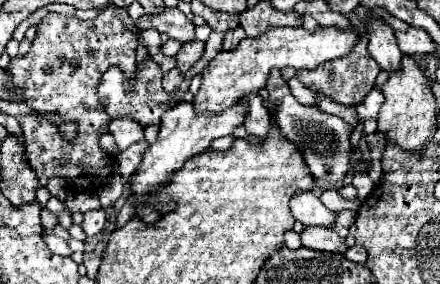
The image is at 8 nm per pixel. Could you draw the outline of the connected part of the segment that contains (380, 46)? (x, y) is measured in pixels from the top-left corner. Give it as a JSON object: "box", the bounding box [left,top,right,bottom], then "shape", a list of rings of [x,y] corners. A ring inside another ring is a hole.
{"box":[368,20,404,74],"shape":[[[372,20],[368,24],[368,52],[378,62],[380,70],[388,74],[402,70],[404,54],[396,44],[394,32],[382,20]]]}

